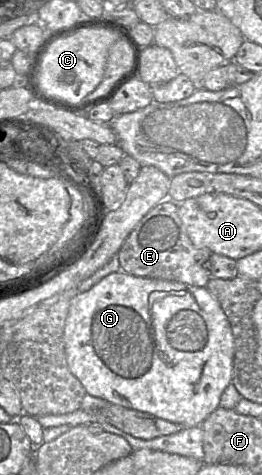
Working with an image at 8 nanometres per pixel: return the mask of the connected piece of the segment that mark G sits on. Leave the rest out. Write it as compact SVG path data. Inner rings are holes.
M124 271L110 273L88 291L79 293L71 299L64 326L63 341L68 368L80 381L86 393L104 399L111 404L148 413L180 425L182 429L201 426L205 419L219 407L220 397L232 380L234 339L231 326L220 303L206 287L191 286L177 281L138 277Z

